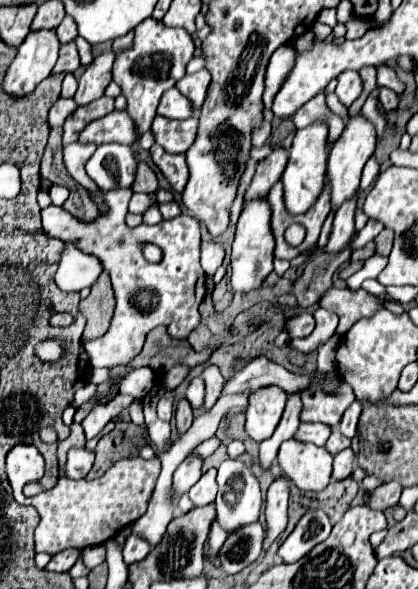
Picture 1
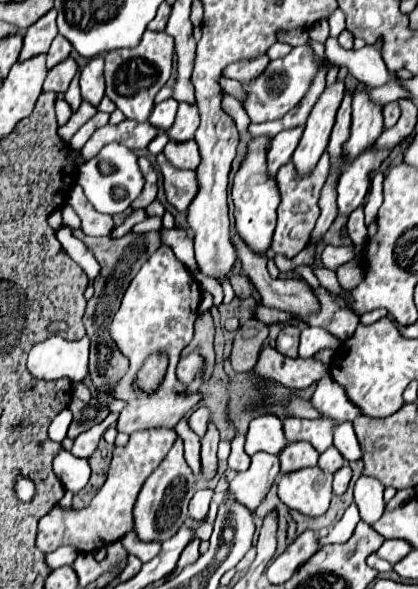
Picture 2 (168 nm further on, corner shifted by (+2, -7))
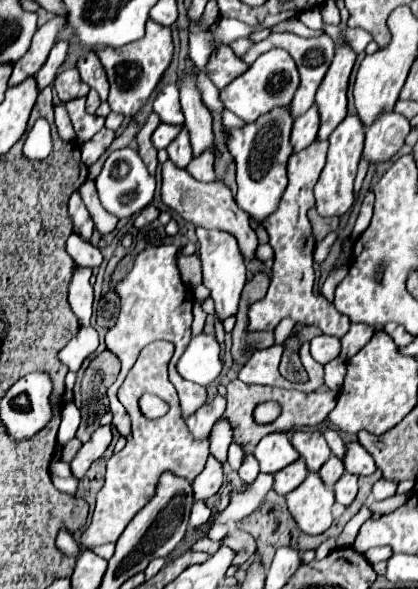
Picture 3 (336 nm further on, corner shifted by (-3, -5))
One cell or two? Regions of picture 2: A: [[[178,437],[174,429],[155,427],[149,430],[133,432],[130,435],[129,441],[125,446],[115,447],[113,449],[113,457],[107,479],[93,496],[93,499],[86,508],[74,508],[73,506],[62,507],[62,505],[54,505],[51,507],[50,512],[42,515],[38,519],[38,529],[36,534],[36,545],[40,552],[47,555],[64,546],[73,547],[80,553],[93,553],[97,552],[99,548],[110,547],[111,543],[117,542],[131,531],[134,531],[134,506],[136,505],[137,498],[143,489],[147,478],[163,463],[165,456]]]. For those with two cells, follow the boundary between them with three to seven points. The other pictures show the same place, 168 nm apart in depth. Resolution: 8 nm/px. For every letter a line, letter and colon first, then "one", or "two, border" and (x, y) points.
A: one

